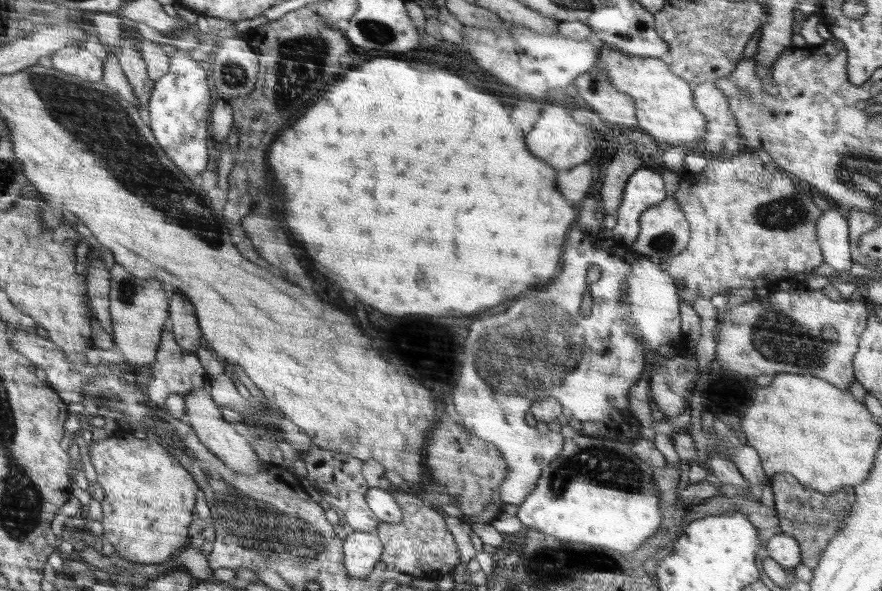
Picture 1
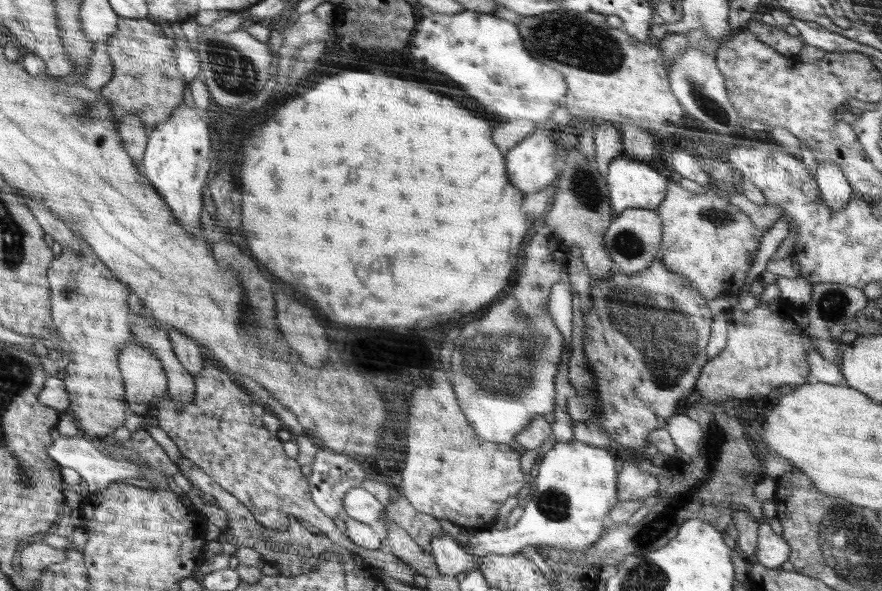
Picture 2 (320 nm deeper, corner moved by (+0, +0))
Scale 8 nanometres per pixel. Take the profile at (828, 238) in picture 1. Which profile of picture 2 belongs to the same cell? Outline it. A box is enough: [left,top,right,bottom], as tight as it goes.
[815,160,854,212]

